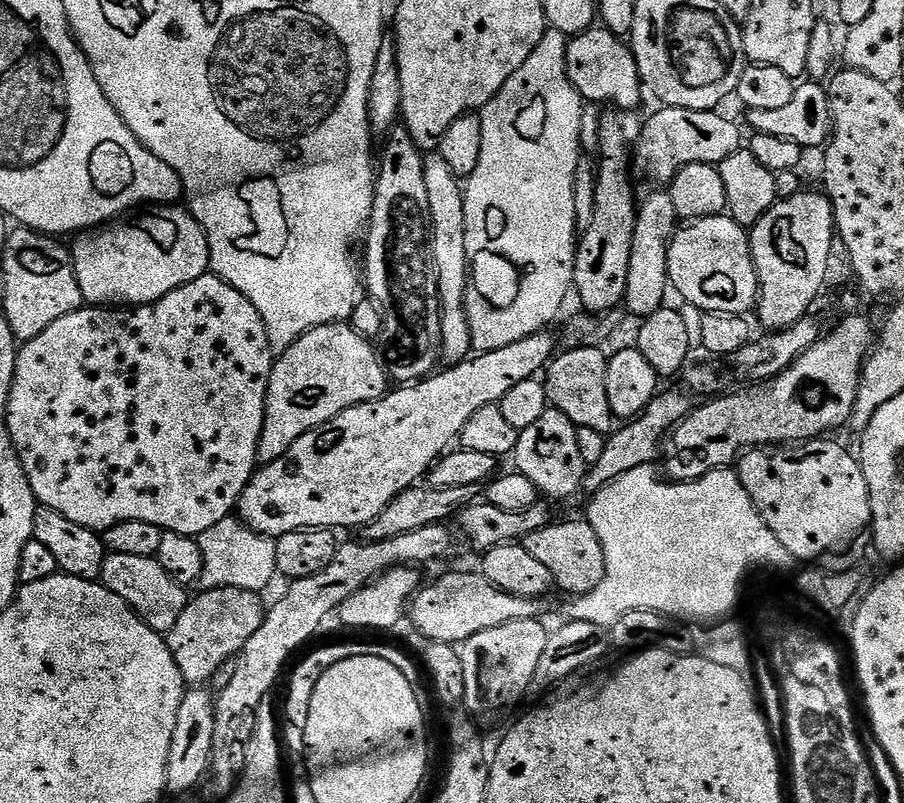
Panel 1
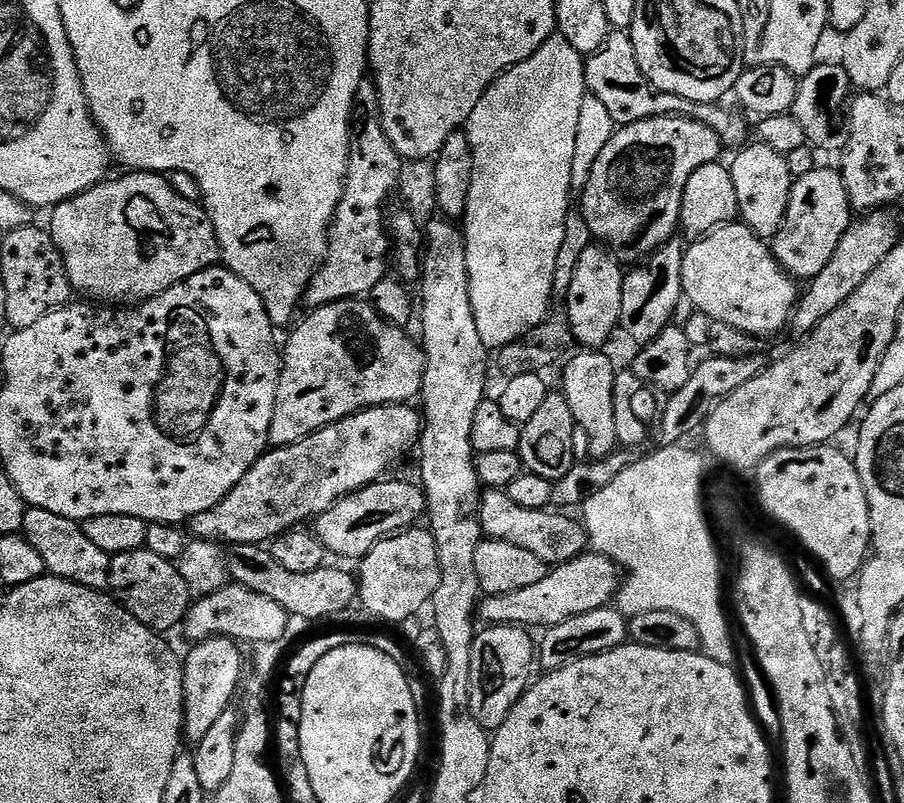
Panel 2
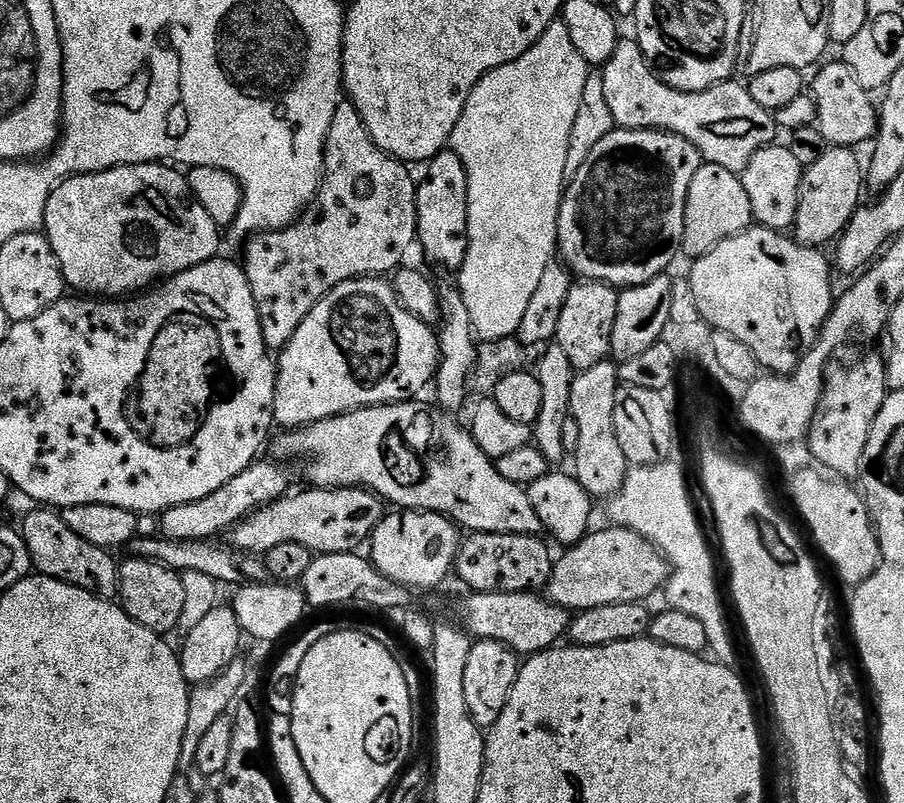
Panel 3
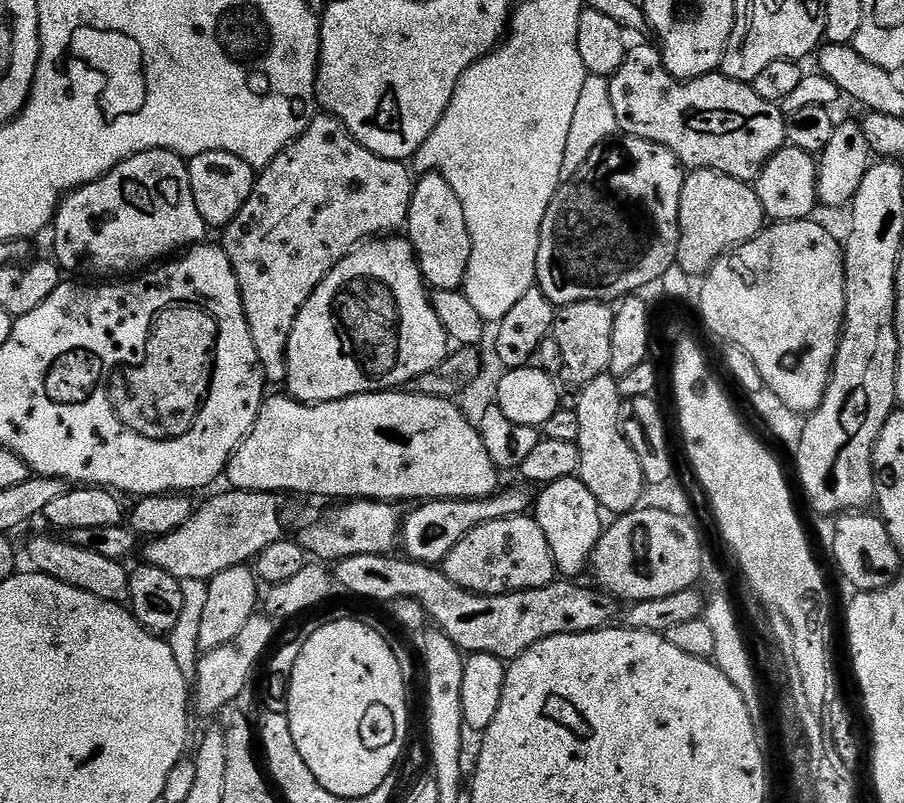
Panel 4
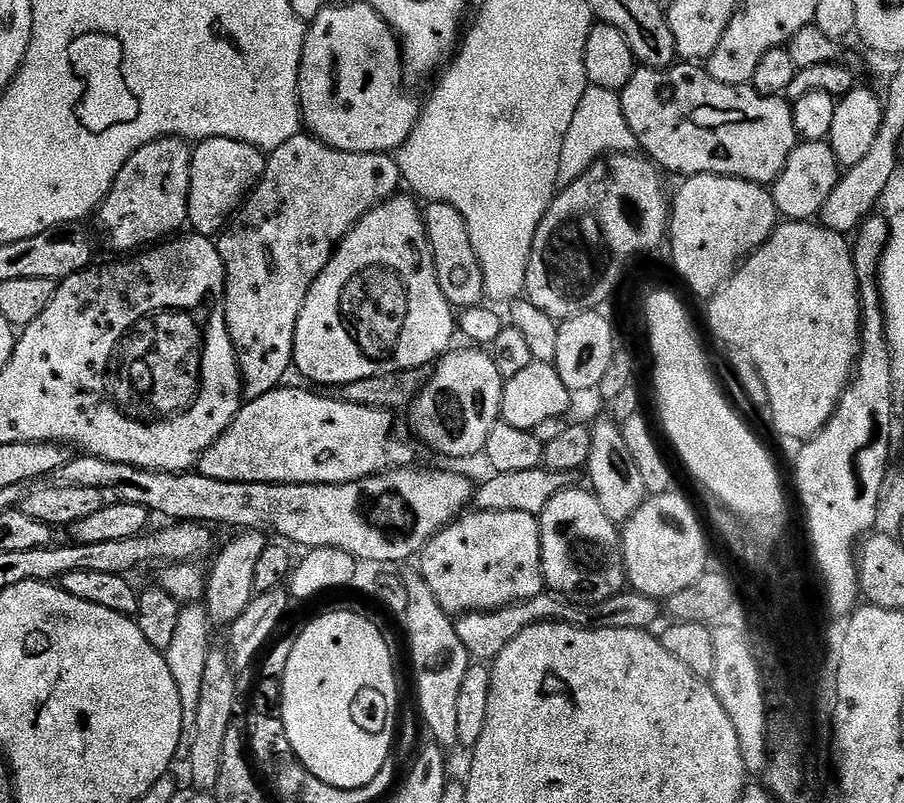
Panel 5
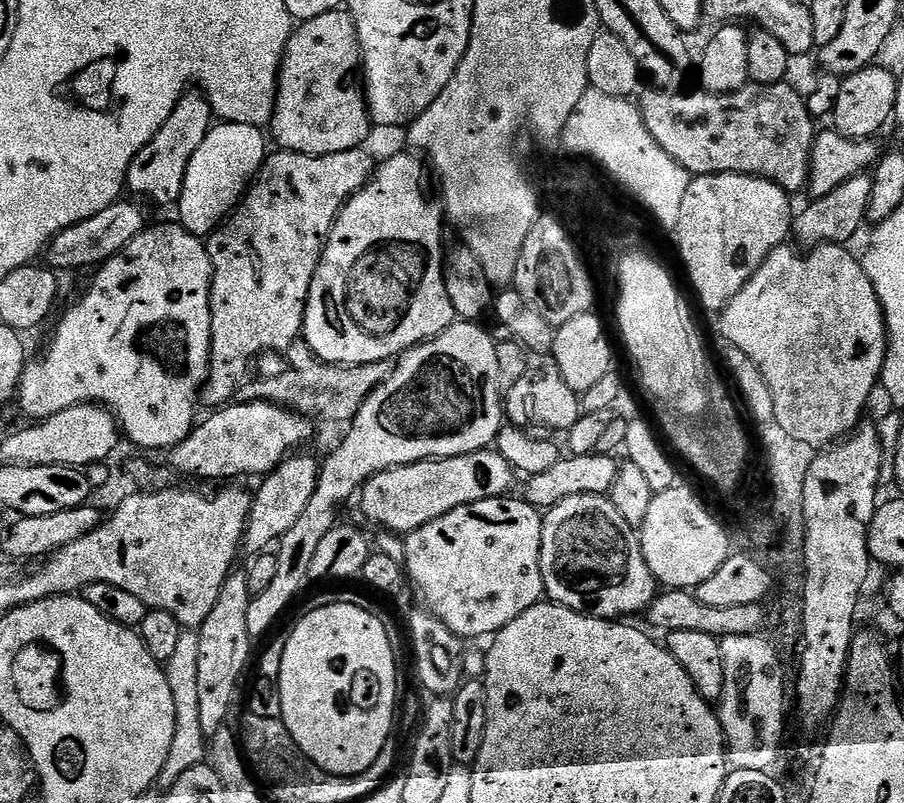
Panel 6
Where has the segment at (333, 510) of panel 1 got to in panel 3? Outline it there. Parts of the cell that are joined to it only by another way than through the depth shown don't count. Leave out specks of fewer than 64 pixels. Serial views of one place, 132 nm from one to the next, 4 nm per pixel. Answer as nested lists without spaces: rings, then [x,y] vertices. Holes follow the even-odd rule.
[[[271,459],[263,460],[251,464],[242,474],[238,474],[238,478],[230,478],[226,486],[218,486],[214,494],[206,494],[206,498],[198,498],[198,502],[186,502],[182,506],[174,506],[159,513],[159,535],[174,542],[211,541],[212,536],[220,536],[224,531],[225,535],[235,528],[251,512],[257,512],[267,504],[272,504],[283,496],[289,495],[288,472],[284,469],[287,467]]]

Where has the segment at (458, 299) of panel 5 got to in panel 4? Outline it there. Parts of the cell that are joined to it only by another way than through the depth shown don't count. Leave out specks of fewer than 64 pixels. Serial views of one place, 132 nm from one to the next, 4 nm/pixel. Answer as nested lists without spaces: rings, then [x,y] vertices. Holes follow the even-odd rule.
[[[430,172],[415,181],[412,205],[408,211],[406,238],[416,251],[420,273],[429,289],[456,292],[463,289],[472,253],[470,226],[466,226],[466,210],[462,210],[458,194],[454,194],[454,189],[444,176]]]

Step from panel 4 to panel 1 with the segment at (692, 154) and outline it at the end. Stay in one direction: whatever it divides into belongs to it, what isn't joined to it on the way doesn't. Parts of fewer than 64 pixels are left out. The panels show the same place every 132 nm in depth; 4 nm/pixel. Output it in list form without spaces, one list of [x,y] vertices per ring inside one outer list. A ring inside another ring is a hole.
[[[593,26],[569,39],[566,50],[566,74],[580,99],[596,106],[636,108],[640,99],[646,96],[646,89],[631,47],[603,26]]]

